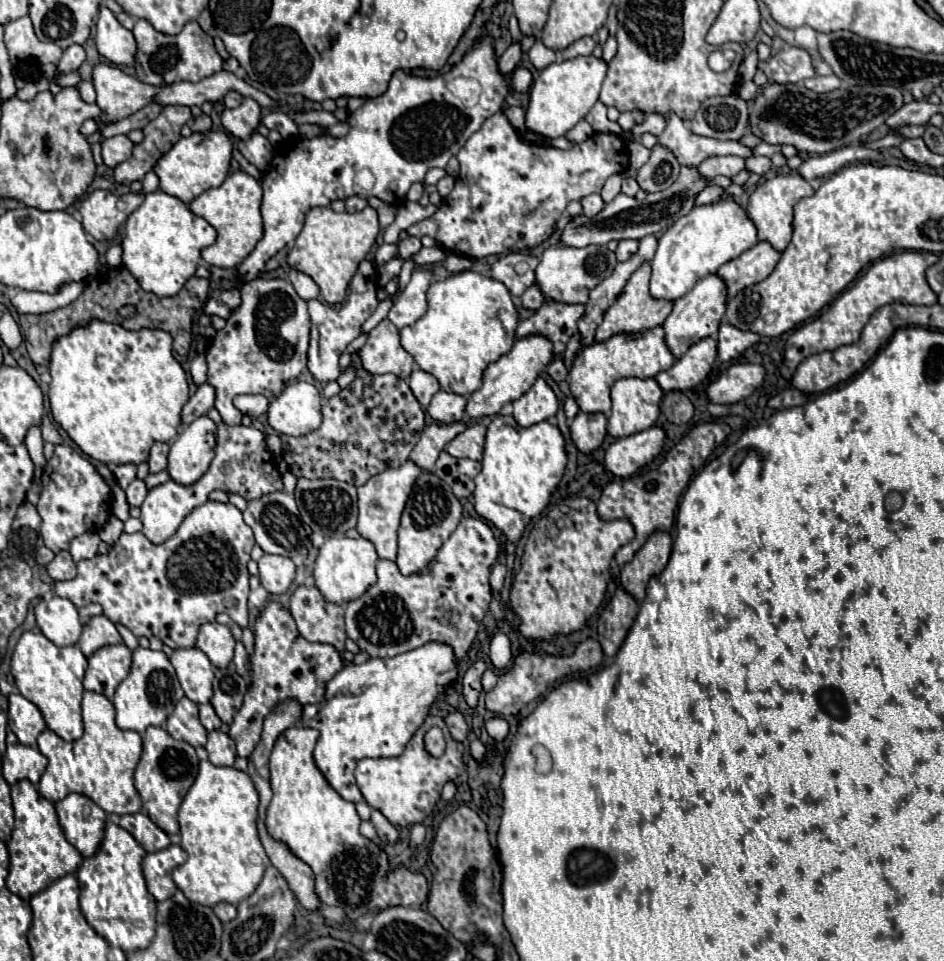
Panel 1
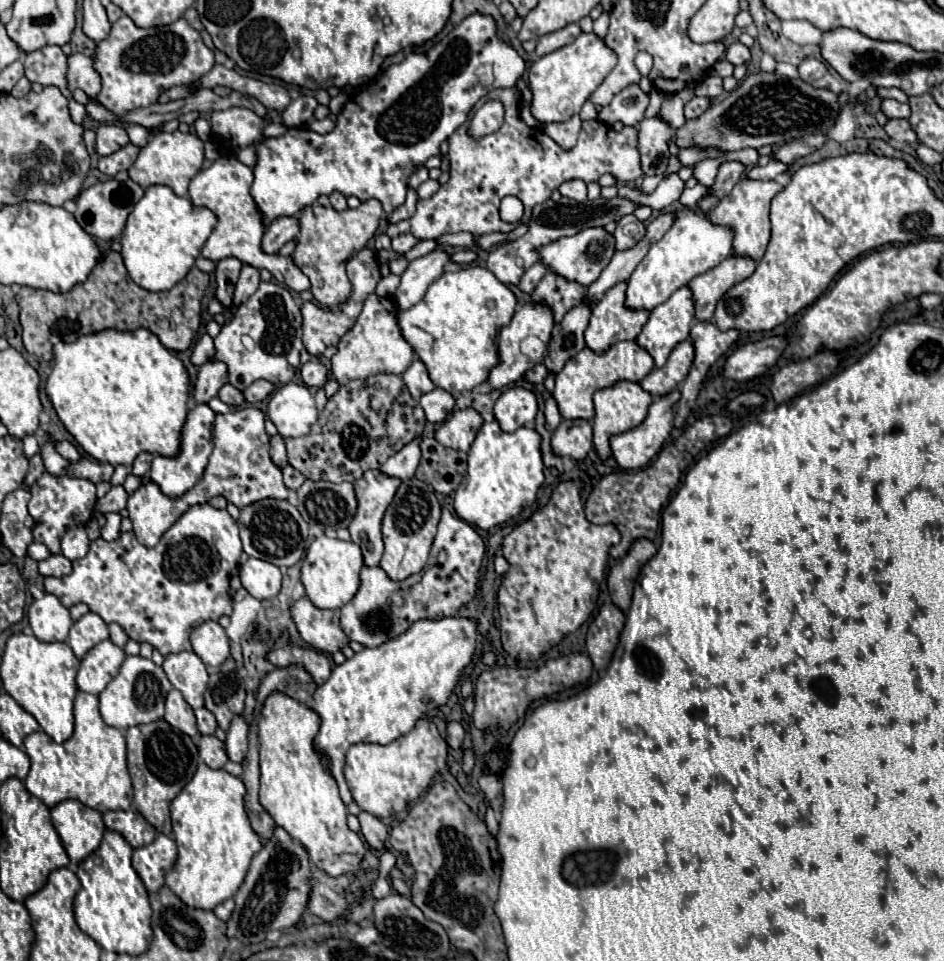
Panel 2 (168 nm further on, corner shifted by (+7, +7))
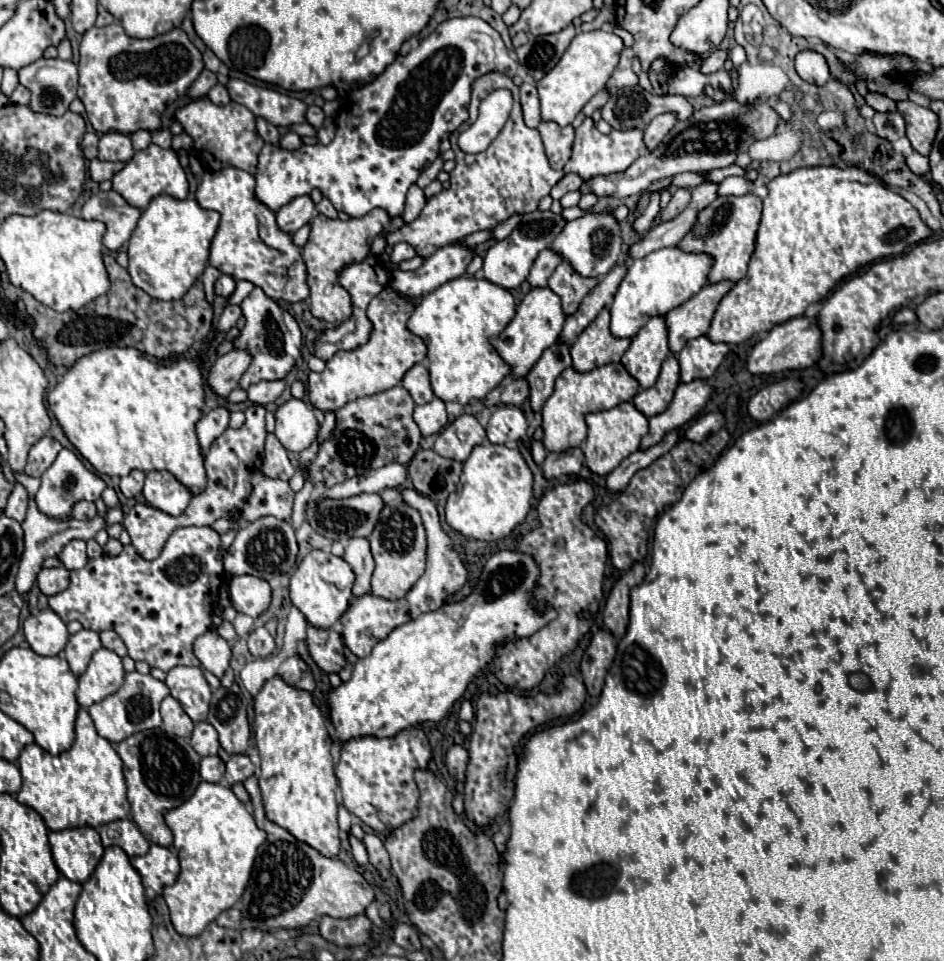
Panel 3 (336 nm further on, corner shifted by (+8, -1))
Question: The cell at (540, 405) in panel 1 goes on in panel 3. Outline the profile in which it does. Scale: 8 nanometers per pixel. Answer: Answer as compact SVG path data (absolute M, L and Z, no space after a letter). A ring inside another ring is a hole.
M514 405L498 407L486 425L490 443L498 443L498 445L524 439L526 429L528 429L528 421L526 421L524 413Z

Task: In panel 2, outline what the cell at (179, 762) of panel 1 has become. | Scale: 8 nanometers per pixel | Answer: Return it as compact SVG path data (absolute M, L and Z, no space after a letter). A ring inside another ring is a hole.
M155 721L147 725L135 725L125 731L127 741L127 765L133 781L133 805L159 833L171 835L169 805L179 791L191 781L197 765L199 751L191 737L167 725L167 721Z

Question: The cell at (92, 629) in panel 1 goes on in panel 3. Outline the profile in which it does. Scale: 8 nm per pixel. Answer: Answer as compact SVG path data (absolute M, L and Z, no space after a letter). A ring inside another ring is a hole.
M82 629L74 635L70 635L68 645L64 649L64 657L68 659L72 673L80 675L86 669L86 665L88 665L90 657L94 655L94 651L98 651L100 647L102 647L102 643L100 643L100 637L98 637L96 631Z

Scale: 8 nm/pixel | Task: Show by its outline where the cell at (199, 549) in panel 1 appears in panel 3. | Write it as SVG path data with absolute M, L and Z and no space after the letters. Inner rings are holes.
M180 527L176 529L162 553L154 561L142 559L132 545L126 545L120 555L100 555L88 559L84 569L70 571L68 589L50 595L48 605L60 615L64 623L80 621L86 629L102 633L106 629L116 631L128 647L128 655L134 661L146 661L150 667L170 671L178 665L200 665L192 653L192 643L196 637L212 629L212 611L218 603L218 589L224 577L222 561L222 539L212 527Z

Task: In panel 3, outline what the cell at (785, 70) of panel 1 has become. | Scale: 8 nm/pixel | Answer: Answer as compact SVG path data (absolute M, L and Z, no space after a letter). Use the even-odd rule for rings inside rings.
M716 49L716 51L712 51L708 57L702 59L702 63L700 63L700 71L702 71L702 73L714 73L714 71L722 69L724 63L726 63L728 59L730 59L728 51L724 51L724 49Z

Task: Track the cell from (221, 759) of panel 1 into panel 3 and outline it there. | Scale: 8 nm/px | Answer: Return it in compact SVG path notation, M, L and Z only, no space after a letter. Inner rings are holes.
M208 755L208 757L202 757L200 761L200 775L204 781L220 783L224 777L224 769L226 769L224 761L218 755Z

